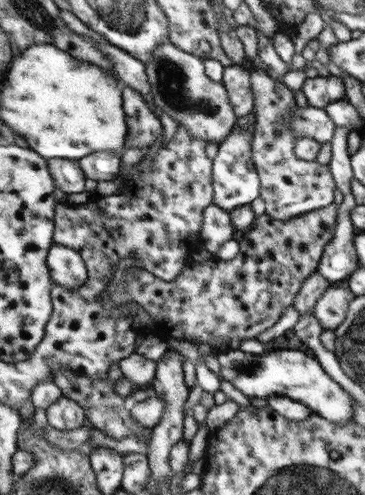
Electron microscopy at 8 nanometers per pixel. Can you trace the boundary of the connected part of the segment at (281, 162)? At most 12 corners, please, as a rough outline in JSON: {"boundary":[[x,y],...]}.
{"boundary":[[250,73],[251,156],[265,213],[334,203],[330,168],[293,152],[293,91]]}

